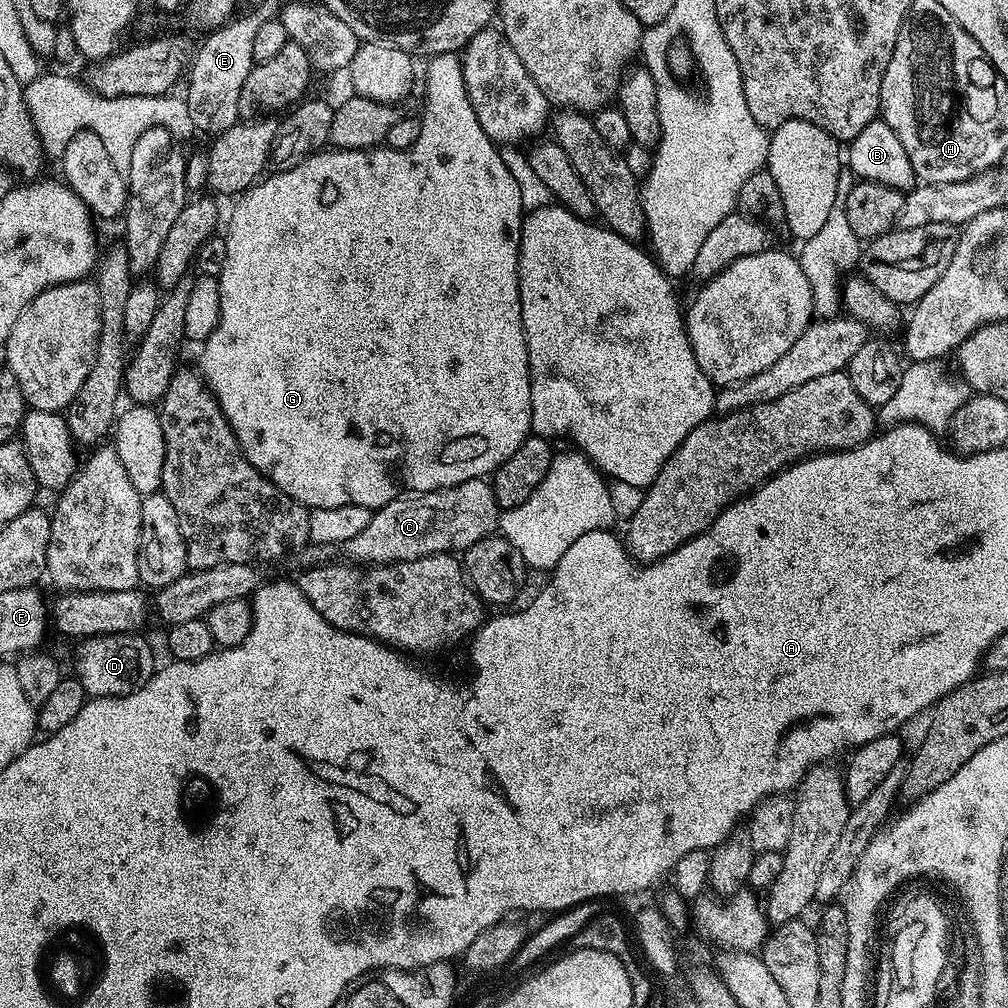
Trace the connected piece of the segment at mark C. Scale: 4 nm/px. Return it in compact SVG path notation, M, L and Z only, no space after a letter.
M487 479L462 482L437 492L401 494L371 513L362 532L342 544L349 561L357 565L397 564L432 556L435 552L459 553L482 538L493 535L502 509Z

